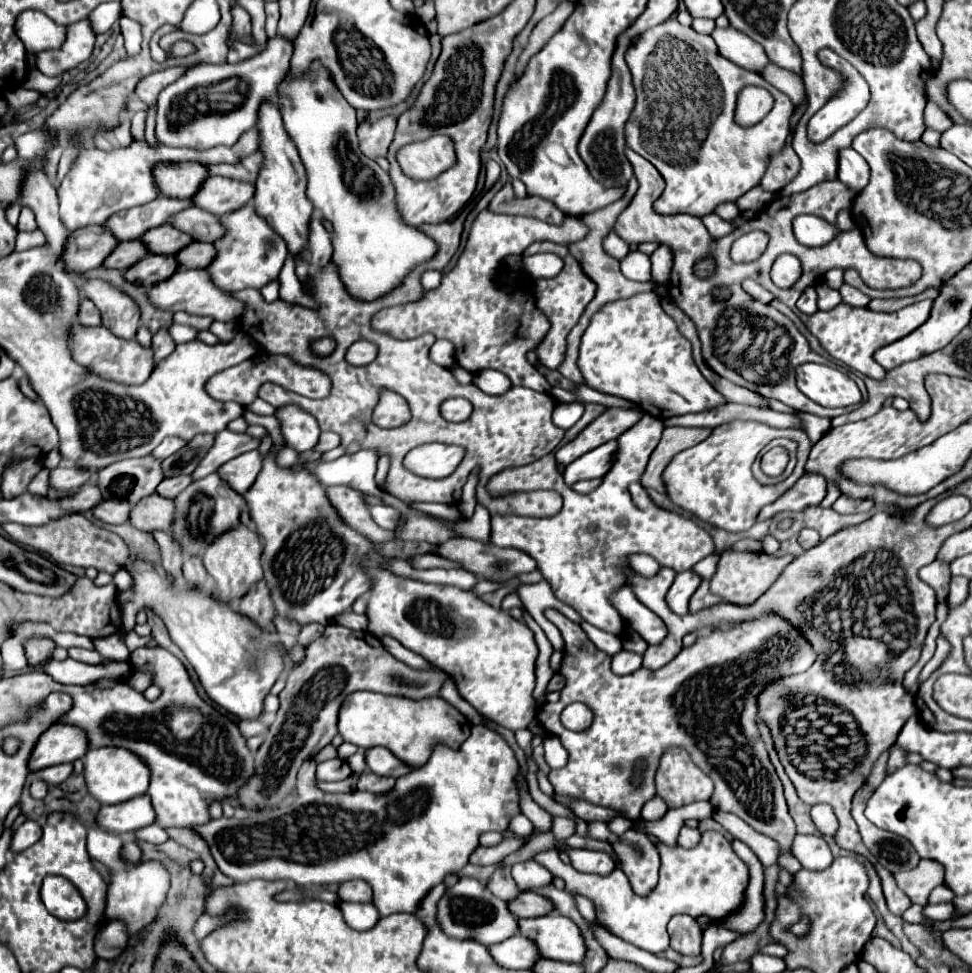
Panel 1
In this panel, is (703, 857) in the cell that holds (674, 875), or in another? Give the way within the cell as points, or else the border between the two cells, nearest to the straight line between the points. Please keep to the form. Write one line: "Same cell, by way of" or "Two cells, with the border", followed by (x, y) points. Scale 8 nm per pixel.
Same cell, by way of (687, 868)

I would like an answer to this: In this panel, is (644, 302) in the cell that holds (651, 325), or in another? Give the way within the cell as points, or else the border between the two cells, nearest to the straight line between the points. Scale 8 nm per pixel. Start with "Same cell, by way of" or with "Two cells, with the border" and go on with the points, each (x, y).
Same cell, by way of (652, 312)

